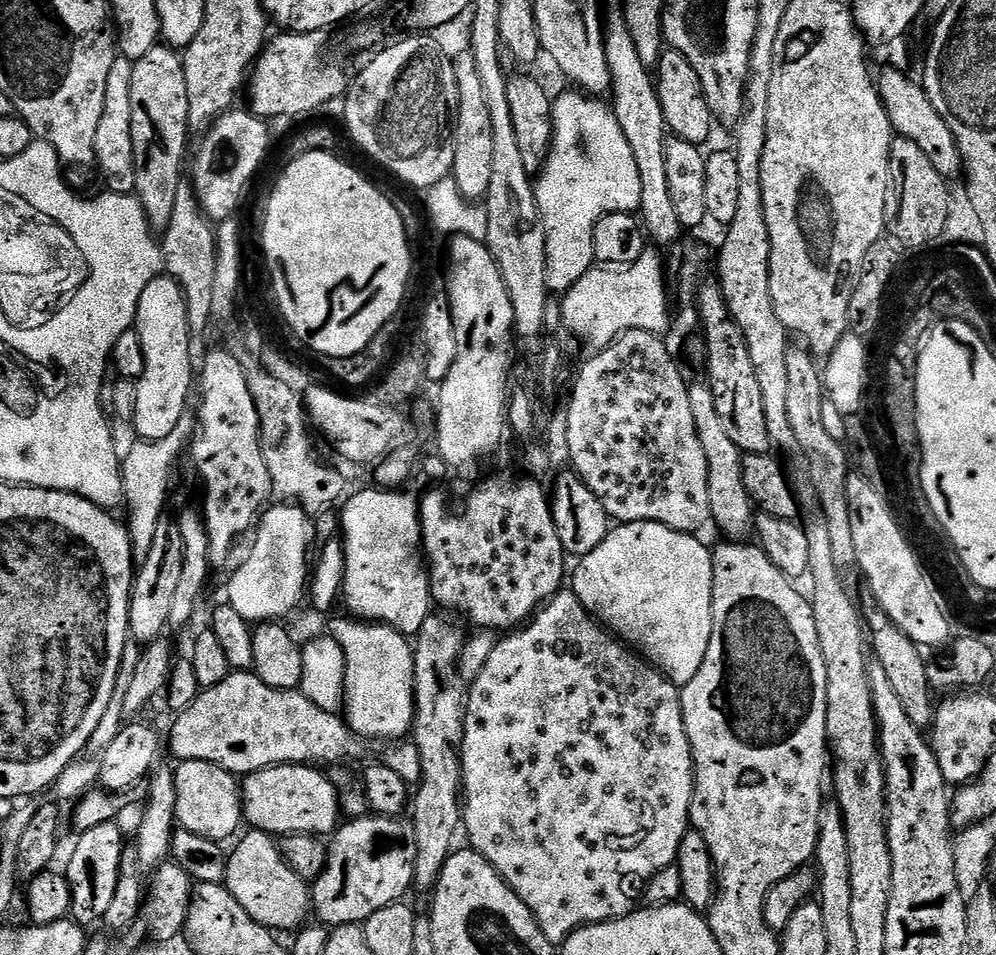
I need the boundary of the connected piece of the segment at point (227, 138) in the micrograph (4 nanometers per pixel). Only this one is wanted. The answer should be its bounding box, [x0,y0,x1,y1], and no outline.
[190,110,270,222]

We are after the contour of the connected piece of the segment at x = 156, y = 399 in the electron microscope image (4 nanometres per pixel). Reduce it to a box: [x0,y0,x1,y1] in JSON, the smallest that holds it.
[130,274,194,441]

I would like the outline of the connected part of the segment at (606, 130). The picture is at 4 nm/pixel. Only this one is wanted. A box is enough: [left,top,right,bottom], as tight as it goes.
[534,90,642,294]

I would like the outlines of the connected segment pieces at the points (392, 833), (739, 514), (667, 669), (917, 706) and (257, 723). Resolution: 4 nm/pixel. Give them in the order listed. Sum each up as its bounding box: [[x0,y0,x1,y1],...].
[[310,814,416,926],[688,383,754,542],[570,522,714,686],[862,598,936,730],[170,670,363,776]]

